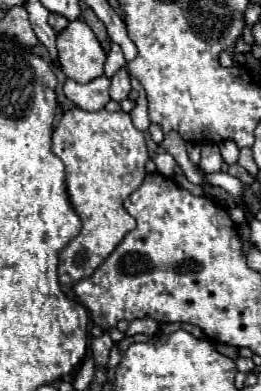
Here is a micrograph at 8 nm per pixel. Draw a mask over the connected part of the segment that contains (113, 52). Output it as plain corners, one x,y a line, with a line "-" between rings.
113,44
111,50
109,50
109,54
107,54
107,62
105,62
105,76
111,78
117,70
125,68
125,64
127,64
127,60
123,58
121,48
117,44

